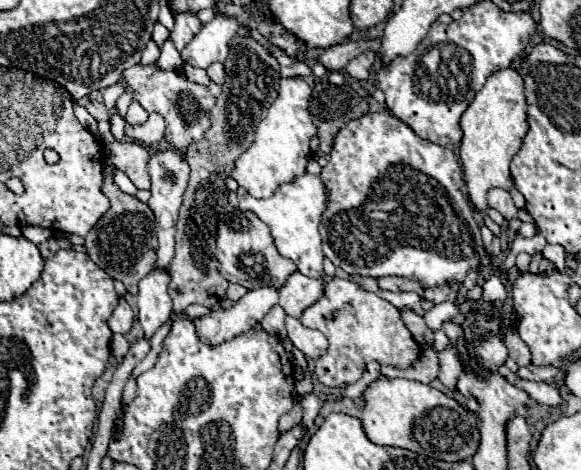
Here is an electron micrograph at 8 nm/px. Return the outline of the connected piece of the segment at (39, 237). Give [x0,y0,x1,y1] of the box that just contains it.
[22,226,52,244]

